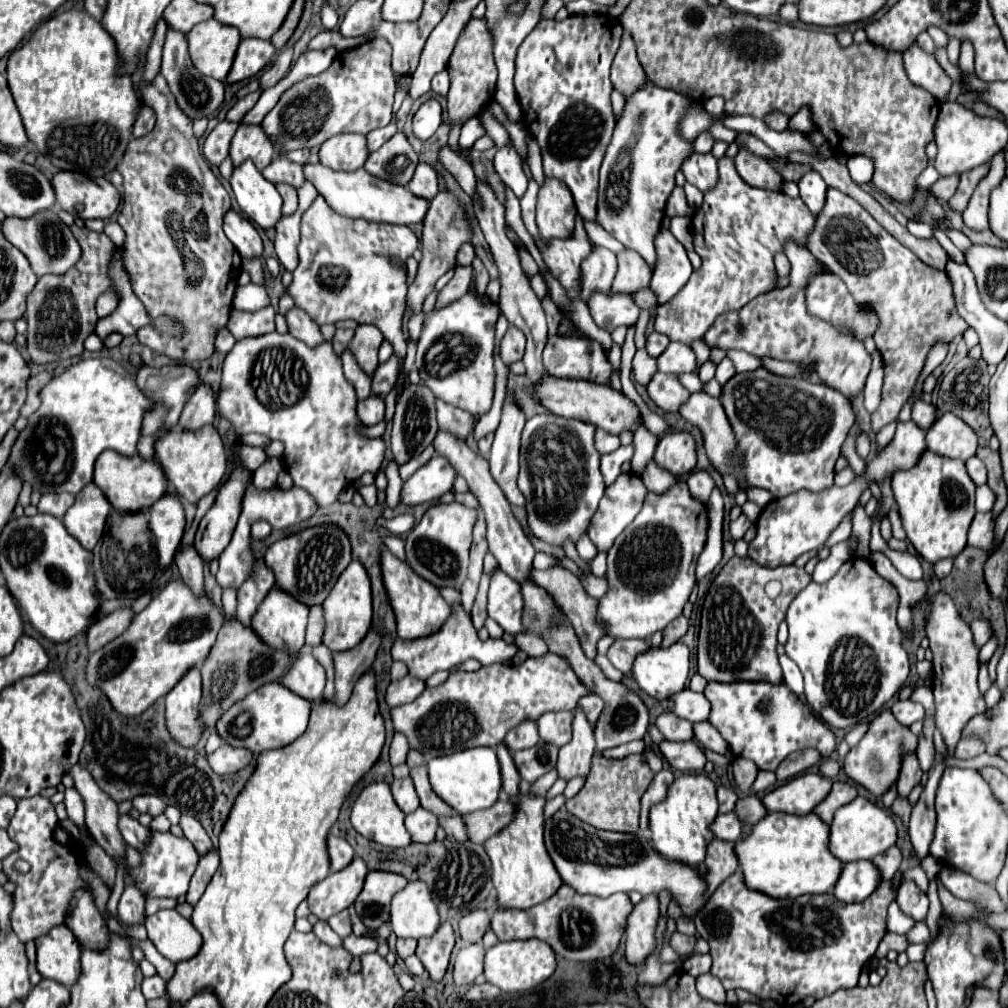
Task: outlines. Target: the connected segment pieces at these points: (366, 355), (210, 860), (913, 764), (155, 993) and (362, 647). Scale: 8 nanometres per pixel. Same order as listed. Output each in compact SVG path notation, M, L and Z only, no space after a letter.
M358 325L354 331L352 341L348 343L348 351L358 361L358 365L364 369L364 373L372 375L372 371L378 365L378 347L382 343L380 329L374 325Z
M212 847L198 861L198 867L196 867L196 871L192 875L192 881L190 881L190 889L186 893L186 901L188 903L194 905L202 897L206 885L212 881L214 873L218 871L218 867L220 867L220 855L218 855L218 849Z
M908 753L902 757L902 763L900 763L900 775L898 775L898 795L908 795L910 789L920 781L922 777L922 769L920 769L920 763L918 763L918 757L916 753Z
M152 975L152 977L144 977L142 981L142 993L146 999L156 999L162 997L166 993L166 983L160 975Z
M370 631L362 643L358 643L354 649L332 653L334 659L334 683L336 683L336 695L334 703L344 705L354 689L354 683L370 669L376 651L380 647L380 635Z

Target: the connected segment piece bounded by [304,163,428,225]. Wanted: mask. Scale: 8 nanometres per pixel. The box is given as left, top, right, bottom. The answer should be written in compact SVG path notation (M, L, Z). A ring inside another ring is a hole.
M318 163L318 165L306 165L304 177L316 187L316 191L326 199L326 203L336 213L346 217L362 217L368 221L382 221L394 225L414 225L420 223L428 211L428 201L412 195L406 187L370 175L366 169L344 173L344 171L332 171L330 167Z

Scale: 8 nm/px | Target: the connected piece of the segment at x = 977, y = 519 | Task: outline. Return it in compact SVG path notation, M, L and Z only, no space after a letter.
M976 513L968 531L968 543L980 547L984 551L992 549L994 545L994 523L990 513Z

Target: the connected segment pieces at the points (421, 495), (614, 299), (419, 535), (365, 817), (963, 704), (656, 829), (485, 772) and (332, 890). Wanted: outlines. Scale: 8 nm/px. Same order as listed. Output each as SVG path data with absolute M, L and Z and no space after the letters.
M432 457L424 467L420 467L402 487L402 503L418 505L428 503L444 493L452 491L456 479L456 471L452 469L446 457Z
M594 291L588 299L588 309L598 327L612 333L618 325L632 325L638 319L640 309L626 293L602 293Z
M462 503L432 505L422 521L406 537L406 563L436 587L460 589L468 571L468 549L472 543L472 527L476 511Z
M370 783L360 795L358 799L354 801L354 807L352 807L352 815L350 815L350 821L354 825L354 829L364 835L366 839L372 839L384 847L406 847L410 845L410 835L404 827L404 813L400 811L400 807L396 807L394 803L394 797L390 793L390 785L388 783Z
M936 593L930 597L934 603L930 619L926 623L926 637L930 639L930 649L932 649L932 663L934 663L934 673L932 673L932 691L934 691L934 705L936 705L936 729L942 733L950 757L954 755L954 747L958 743L960 731L968 719L972 719L976 713L984 713L986 705L984 699L978 691L976 677L978 677L978 649L972 645L972 631L964 623L964 619L958 615L952 599L946 593Z
M688 773L674 779L668 787L668 797L664 803L658 803L650 809L650 837L660 851L660 855L668 859L682 861L690 867L698 867L704 857L714 833L710 825L718 815L718 801L716 801L716 785L708 775Z
M476 747L464 749L446 757L430 759L428 763L430 785L450 807L460 813L474 813L492 807L498 801L498 793L502 789L500 767L496 759L496 751L492 747Z
M354 857L352 863L342 871L330 873L324 881L316 883L310 889L310 895L306 899L310 911L320 921L328 921L334 913L340 913L342 909L350 907L362 891L366 873L368 867L360 857Z

